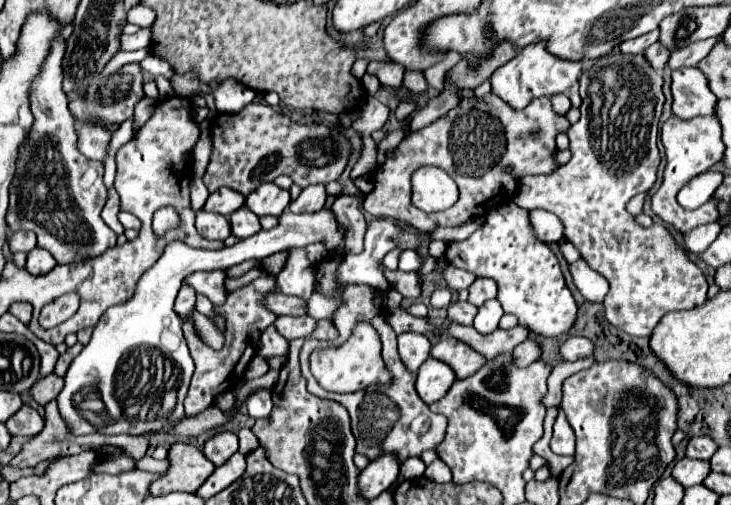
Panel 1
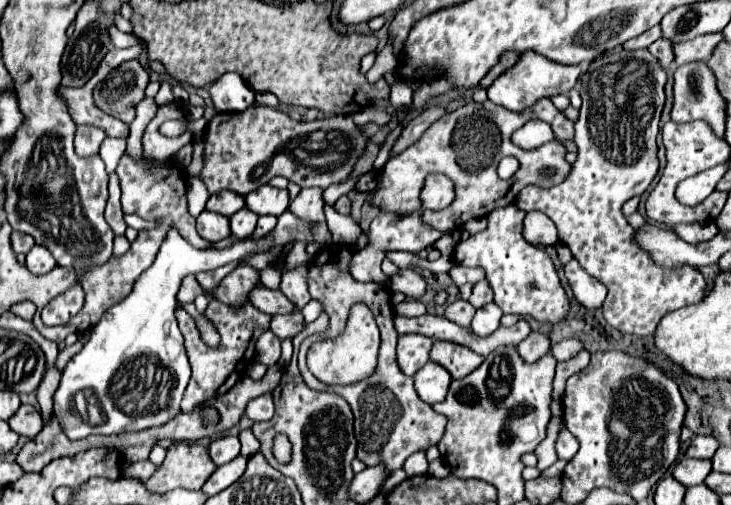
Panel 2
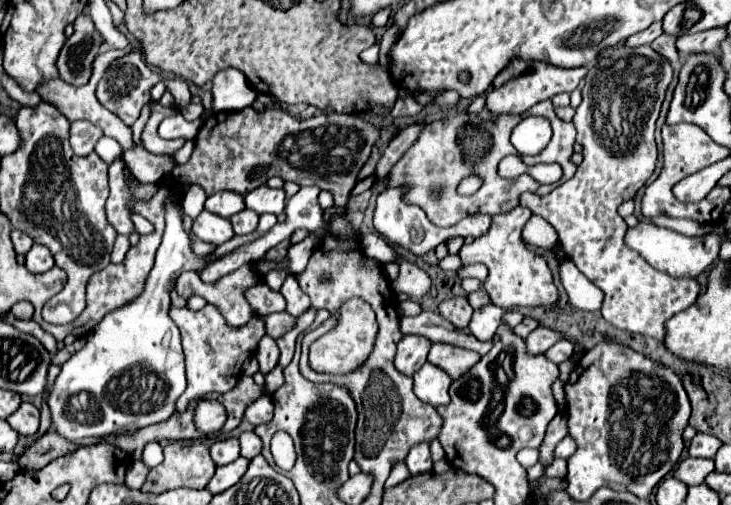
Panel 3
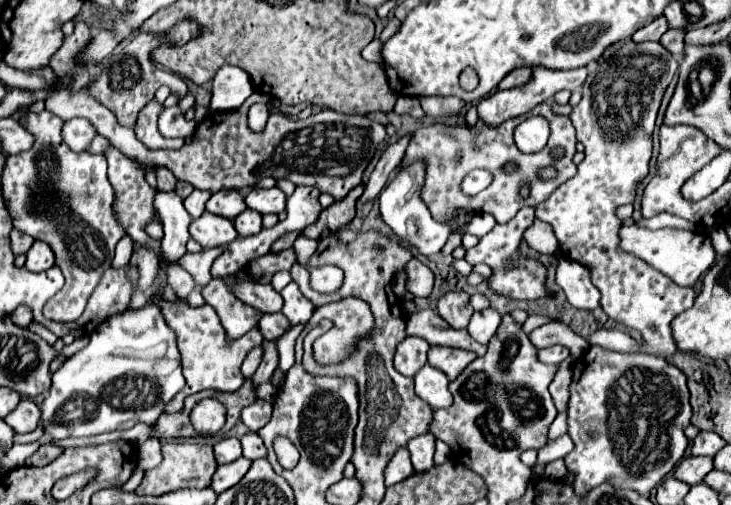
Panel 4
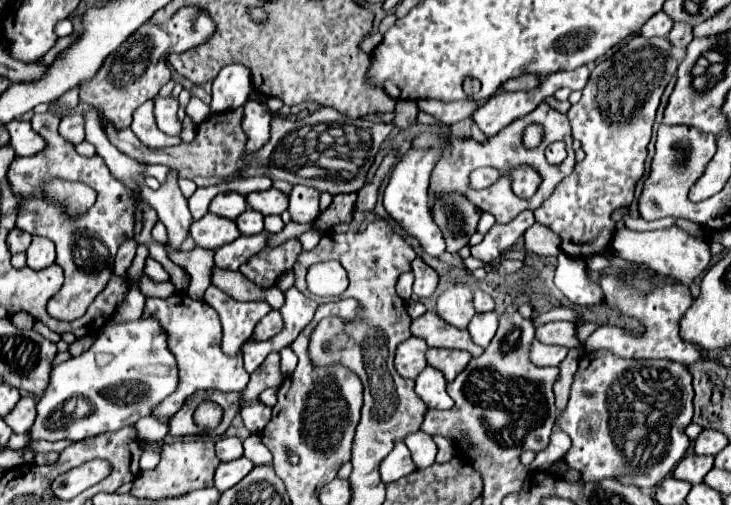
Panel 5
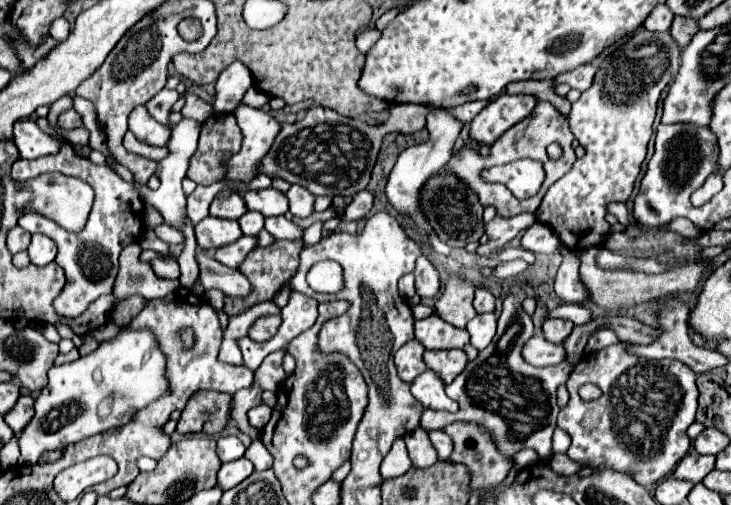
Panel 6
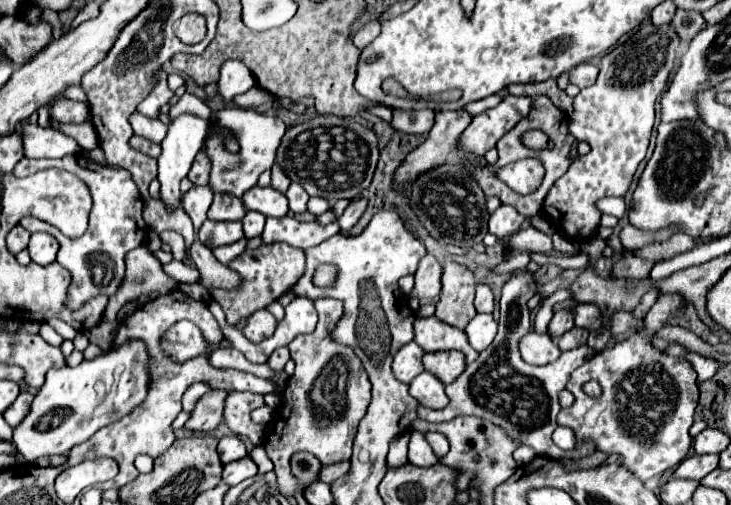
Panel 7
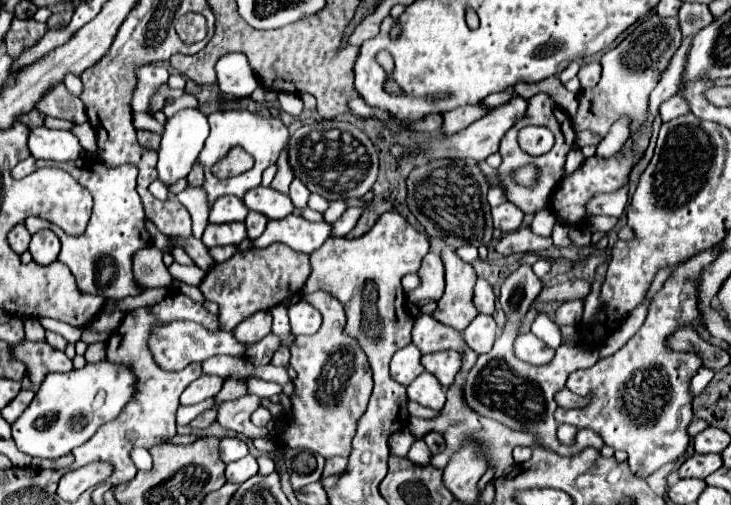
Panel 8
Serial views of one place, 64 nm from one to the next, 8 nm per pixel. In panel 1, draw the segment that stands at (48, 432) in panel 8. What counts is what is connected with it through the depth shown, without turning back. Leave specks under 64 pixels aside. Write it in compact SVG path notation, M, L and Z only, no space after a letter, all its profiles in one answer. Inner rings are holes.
M286 210L280 222L272 230L260 230L256 236L238 240L234 246L224 250L196 250L188 244L174 240L170 242L160 260L140 276L136 292L124 304L112 306L104 312L100 322L94 326L90 342L72 360L64 388L56 396L60 416L68 424L74 436L92 432L100 434L144 434L168 428L184 418L184 398L194 372L194 362L188 352L180 316L174 312L174 300L182 286L182 280L198 270L226 270L244 260L262 260L282 250L304 248L308 244L322 242L328 250L344 250L344 236L336 228L336 216L330 210L316 214L294 214ZM170 374L170 376L164 376ZM176 392L176 404L172 410L162 410L164 396ZM102 402L102 408L94 408Z

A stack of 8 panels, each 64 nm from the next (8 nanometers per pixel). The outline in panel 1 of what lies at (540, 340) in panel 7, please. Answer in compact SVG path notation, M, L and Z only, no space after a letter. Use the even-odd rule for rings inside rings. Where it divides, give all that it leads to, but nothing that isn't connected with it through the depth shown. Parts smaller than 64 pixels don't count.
M570 336L560 346L560 356L564 360L578 360L584 356L592 356L592 352L594 352L594 344L584 336Z

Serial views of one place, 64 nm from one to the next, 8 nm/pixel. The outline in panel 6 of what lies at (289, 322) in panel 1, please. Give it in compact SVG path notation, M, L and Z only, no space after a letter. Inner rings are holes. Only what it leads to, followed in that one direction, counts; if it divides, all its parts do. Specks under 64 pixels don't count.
M260 316L252 326L250 326L250 330L248 330L248 338L252 338L254 342L266 342L266 340L270 340L274 334L276 334L276 330L278 330L278 326L280 326L280 316Z

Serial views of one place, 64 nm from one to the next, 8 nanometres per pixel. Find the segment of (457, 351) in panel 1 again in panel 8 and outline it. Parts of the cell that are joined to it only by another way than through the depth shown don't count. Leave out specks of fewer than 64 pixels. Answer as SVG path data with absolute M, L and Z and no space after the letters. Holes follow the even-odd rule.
M444 350L444 352L436 352L436 354L426 354L420 358L422 366L434 374L438 378L438 382L446 388L454 382L454 376L458 374L462 362L460 362L460 354L454 350Z

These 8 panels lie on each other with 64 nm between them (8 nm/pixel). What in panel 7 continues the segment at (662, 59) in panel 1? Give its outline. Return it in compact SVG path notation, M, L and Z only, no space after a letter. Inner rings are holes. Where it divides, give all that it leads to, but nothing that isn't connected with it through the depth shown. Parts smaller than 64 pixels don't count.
M680 8L676 12L674 20L672 20L672 26L676 28L678 36L684 42L688 42L688 40L692 40L692 36L696 36L696 32L700 32L702 28L706 28L708 24L706 24L706 20L702 18L700 12L688 12L688 10Z

